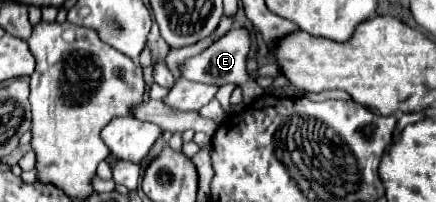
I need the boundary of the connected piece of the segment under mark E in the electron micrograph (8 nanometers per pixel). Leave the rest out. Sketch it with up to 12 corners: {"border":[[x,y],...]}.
{"border":[[233,26],[187,58],[183,78],[235,84],[245,104],[265,90],[247,72],[251,32]]}

